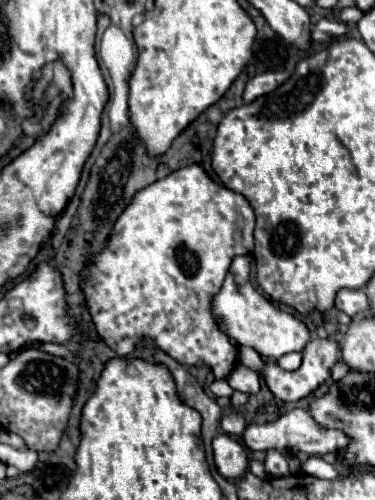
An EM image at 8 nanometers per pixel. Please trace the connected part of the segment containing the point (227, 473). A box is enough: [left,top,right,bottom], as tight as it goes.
[213,434,247,478]

